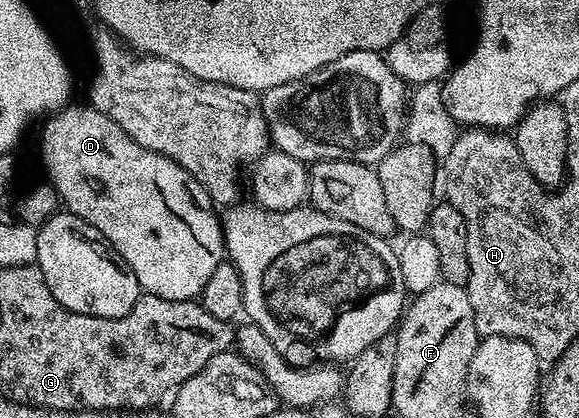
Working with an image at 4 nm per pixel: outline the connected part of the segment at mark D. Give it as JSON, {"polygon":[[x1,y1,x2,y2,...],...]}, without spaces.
{"polygon":[[71,103,65,108,58,109,46,122,47,124,42,128,42,164,46,167,45,179,58,192,59,201,64,205,65,211,88,222,96,230,100,230,100,234,118,251,122,261,132,270,132,274,136,274,138,287,143,293,169,300,194,300,201,297,208,278,212,278,212,270,216,270,216,266,224,258,226,241,222,231,222,220,214,213,215,205,209,194,200,186,200,182,193,180,175,160,140,146,132,137,124,134,124,130,120,130,120,126,112,122,112,118,100,114,100,110,96,110,89,103]]}

